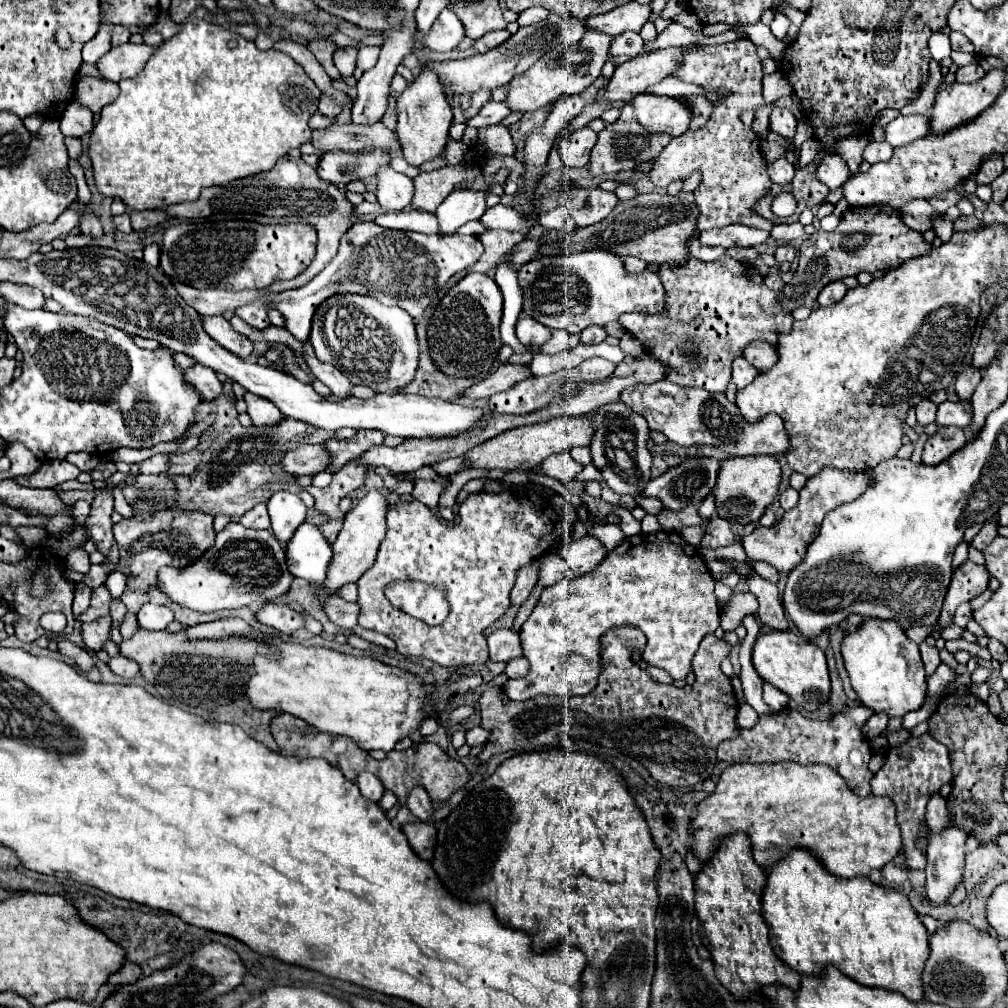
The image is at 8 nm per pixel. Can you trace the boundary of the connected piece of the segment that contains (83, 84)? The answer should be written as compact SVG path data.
M82 76L76 82L76 100L88 106L94 114L98 114L106 104L110 104L118 96L118 84L102 78Z

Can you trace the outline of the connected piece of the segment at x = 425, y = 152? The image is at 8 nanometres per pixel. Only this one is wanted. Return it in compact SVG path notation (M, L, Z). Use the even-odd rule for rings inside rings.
M420 72L412 84L398 98L398 126L396 134L402 144L402 154L408 164L422 166L424 162L440 156L448 142L448 130L452 124L452 110L442 92L442 84L434 72Z

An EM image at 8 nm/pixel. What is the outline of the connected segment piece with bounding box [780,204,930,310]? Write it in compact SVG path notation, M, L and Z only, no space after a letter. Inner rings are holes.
M874 204L874 206L858 206L848 208L848 212L840 218L840 224L832 232L818 230L800 246L800 260L794 274L792 284L784 288L784 296L780 304L788 310L796 310L798 306L810 306L816 302L820 290L846 276L858 276L860 272L876 272L876 270L892 270L898 268L904 260L926 254L930 244L924 242L922 234L908 228L898 210Z

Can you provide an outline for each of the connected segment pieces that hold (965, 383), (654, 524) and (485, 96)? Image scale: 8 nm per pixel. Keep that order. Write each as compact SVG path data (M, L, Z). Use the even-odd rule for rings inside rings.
M974 366L966 368L966 370L958 376L958 380L956 380L956 384L954 384L958 398L960 398L960 400L970 400L972 394L974 394L974 390L976 390L976 386L980 384L980 378L982 378L982 372L980 372L980 370L976 370Z
M646 514L646 516L641 520L641 527L644 534L654 534L661 530L656 516L651 514Z
M486 90L476 92L476 94L472 96L472 106L466 110L466 116L468 116L468 118L476 116L476 114L480 112L480 108L482 108L486 102L490 102L490 92L486 92Z

